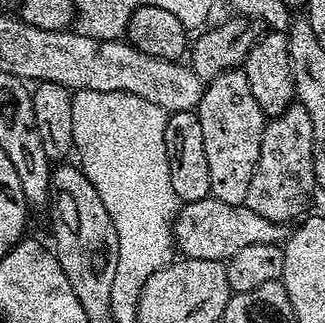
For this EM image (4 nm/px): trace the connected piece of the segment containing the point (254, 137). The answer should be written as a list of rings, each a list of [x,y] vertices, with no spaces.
[[[241,70],[222,72],[203,89],[203,97],[197,109],[201,122],[201,134],[205,134],[205,159],[209,161],[211,196],[226,204],[246,204],[249,182],[253,182],[253,170],[257,170],[257,158],[261,154],[261,134],[265,117],[253,90],[249,90],[247,76]]]

